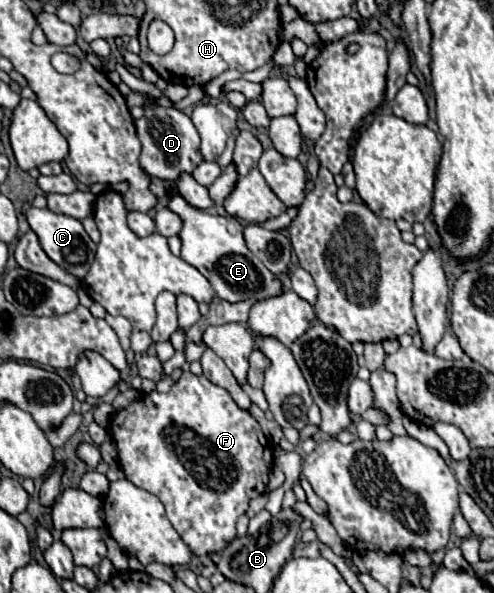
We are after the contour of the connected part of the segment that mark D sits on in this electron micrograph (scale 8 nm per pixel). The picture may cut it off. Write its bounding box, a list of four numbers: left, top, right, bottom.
[136,95,204,183]

